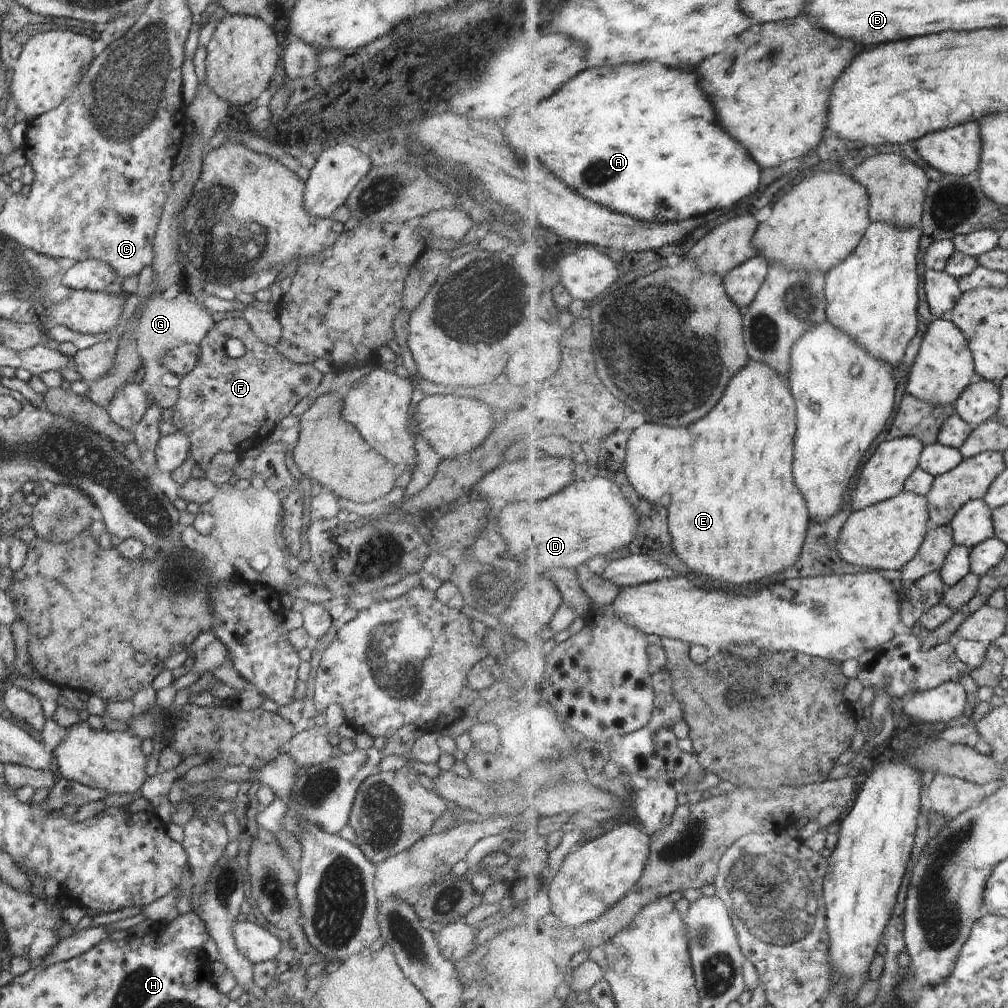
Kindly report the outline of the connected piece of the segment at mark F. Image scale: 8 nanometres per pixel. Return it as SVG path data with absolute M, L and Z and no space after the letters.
M239 315L217 319L214 328L198 345L201 348L198 364L180 379L179 398L172 406L170 421L189 437L190 455L204 471L210 468L210 459L216 452L240 455L256 446L262 447L274 427L322 382L324 375L314 365L290 362L276 348L260 341L246 319Z

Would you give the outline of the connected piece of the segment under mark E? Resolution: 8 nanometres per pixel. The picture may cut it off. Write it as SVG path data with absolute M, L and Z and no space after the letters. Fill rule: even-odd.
M751 359L748 368L744 368L744 372L740 372L740 376L736 376L736 380L732 380L724 400L716 406L716 410L712 410L694 428L668 428L668 426L647 422L634 430L628 441L625 470L633 488L650 502L660 504L664 500L664 496L668 492L672 492L669 527L673 536L673 545L676 546L676 552L690 566L692 572L712 578L712 580L722 580L728 584L754 584L754 582L760 582L762 578L770 578L770 576L790 570L802 556L802 550L808 540L808 528L810 530L814 528L811 510L808 510L806 498L802 498L802 492L796 486L796 478L794 478L794 440L798 434L799 415L792 385L786 382L772 365Z

